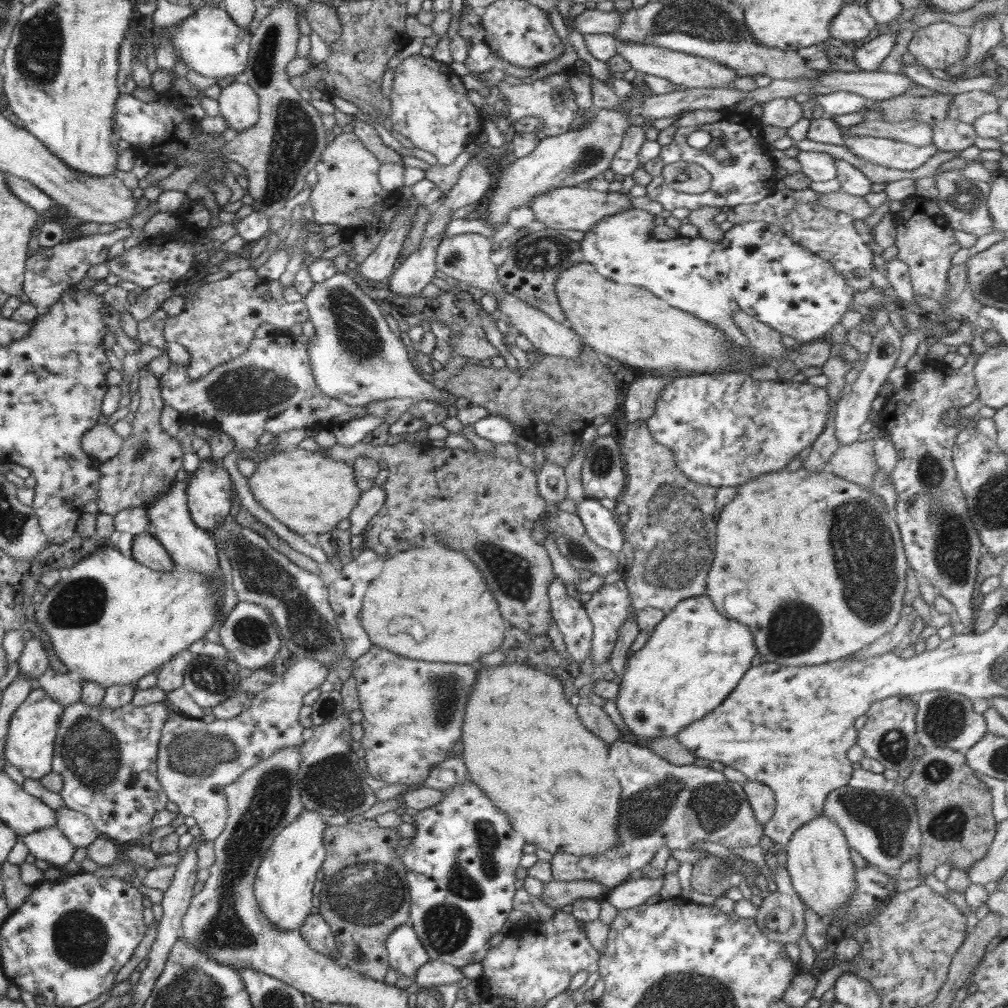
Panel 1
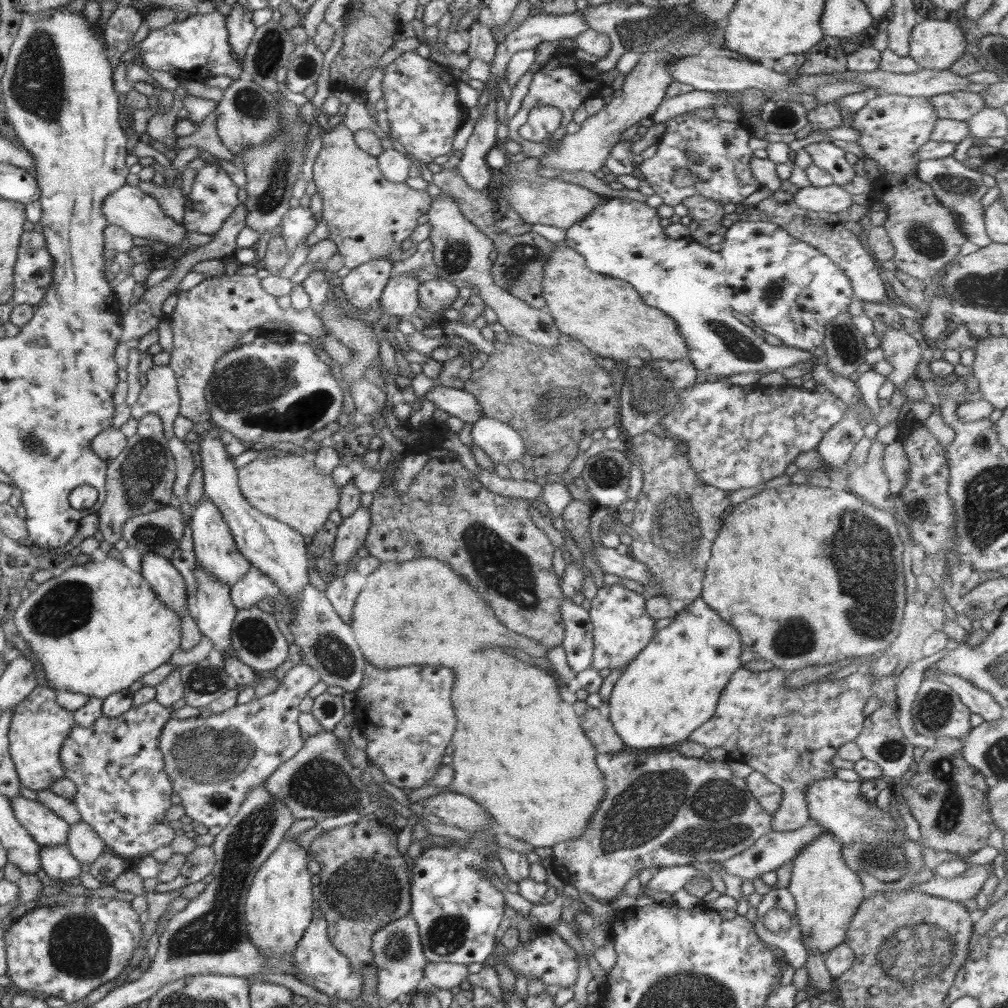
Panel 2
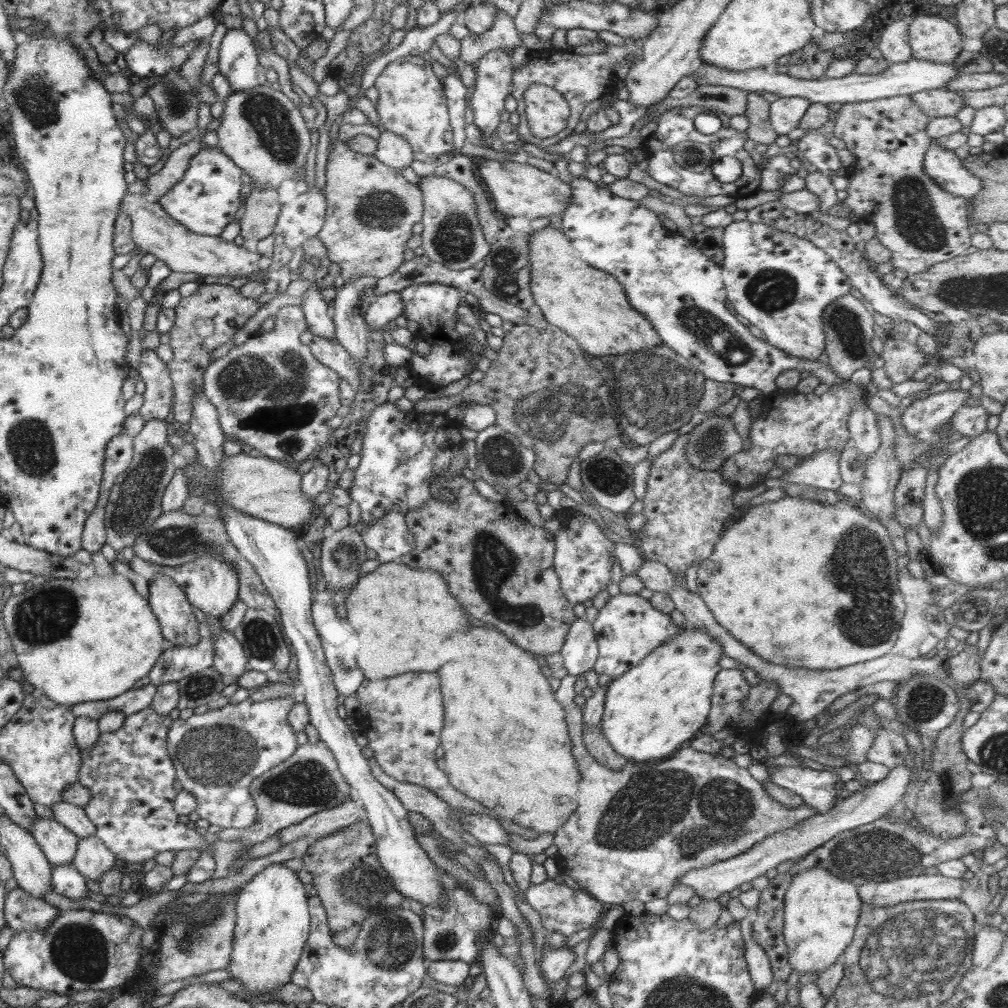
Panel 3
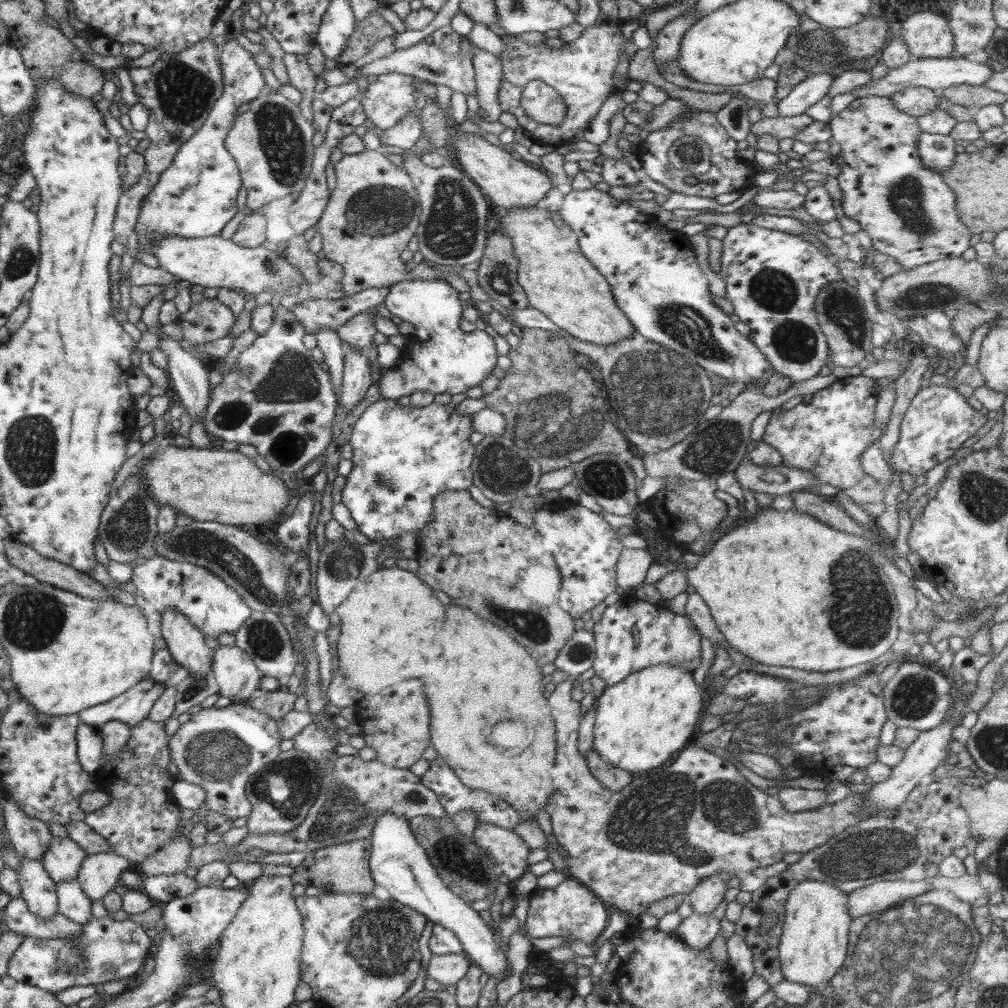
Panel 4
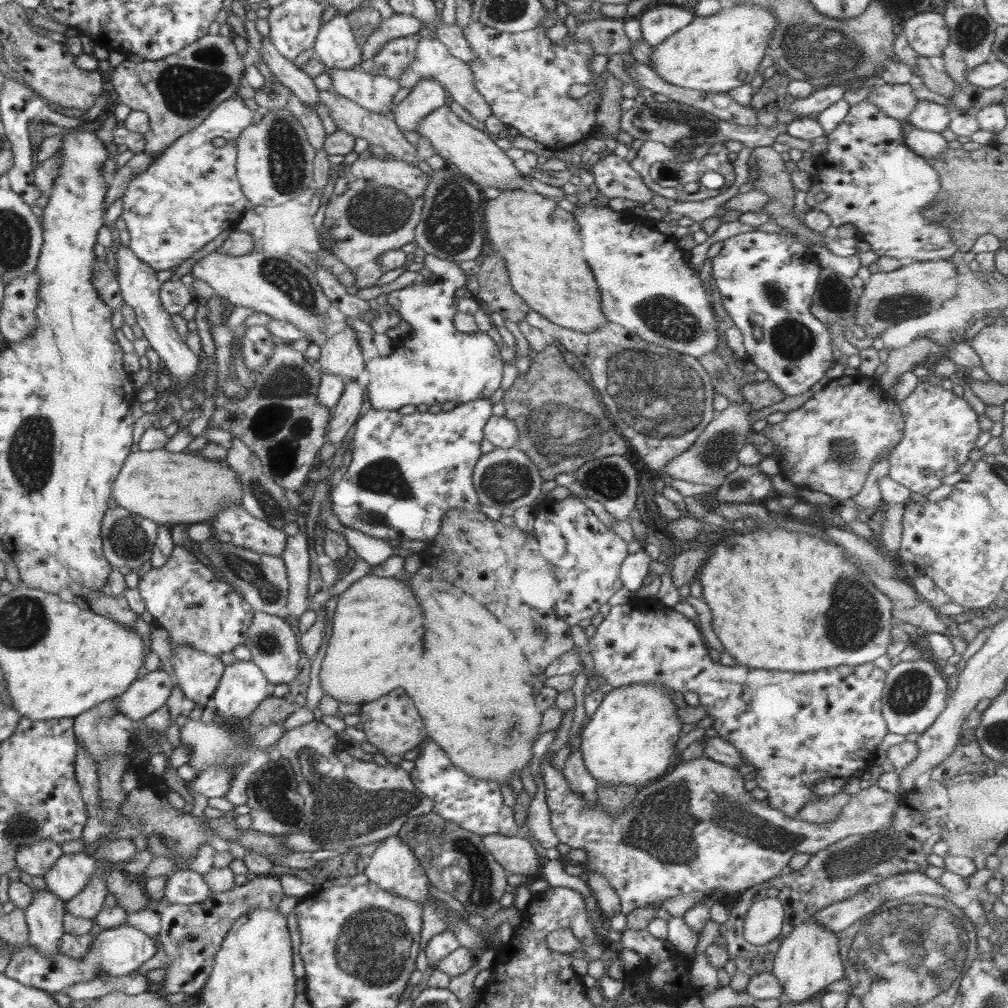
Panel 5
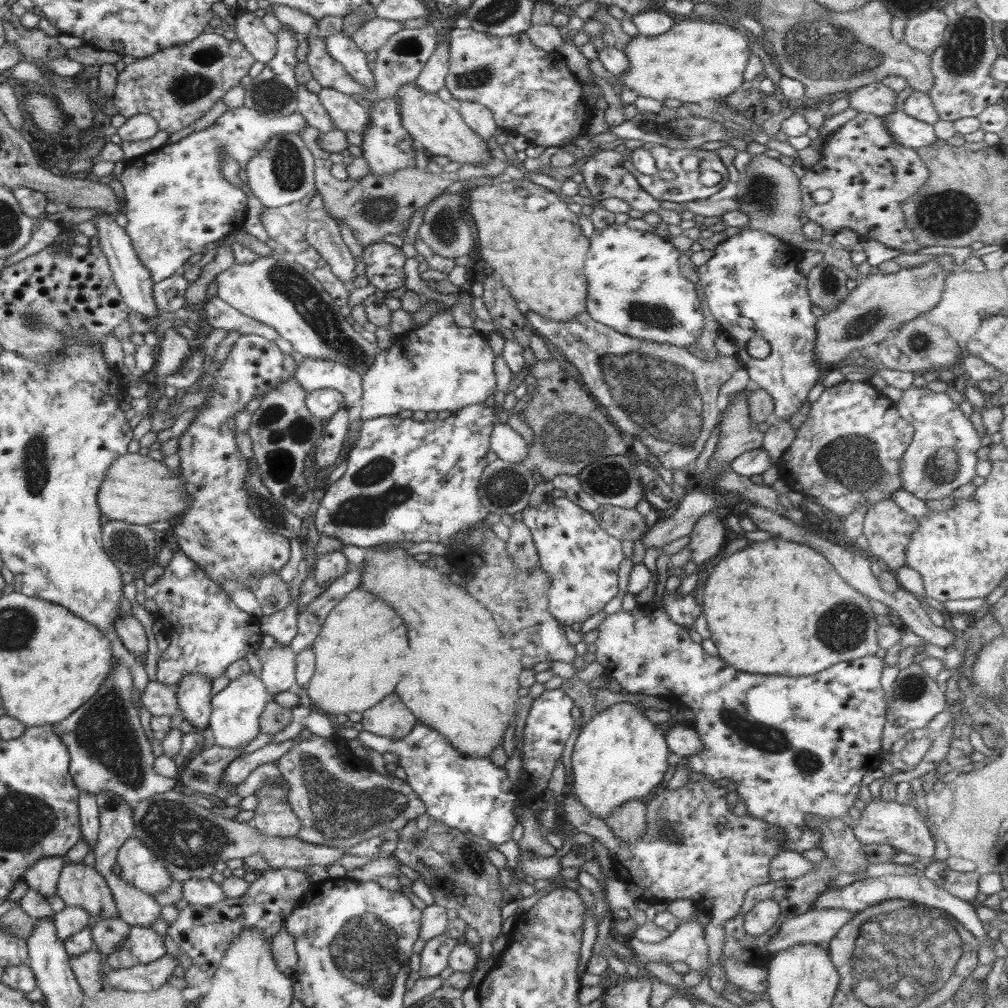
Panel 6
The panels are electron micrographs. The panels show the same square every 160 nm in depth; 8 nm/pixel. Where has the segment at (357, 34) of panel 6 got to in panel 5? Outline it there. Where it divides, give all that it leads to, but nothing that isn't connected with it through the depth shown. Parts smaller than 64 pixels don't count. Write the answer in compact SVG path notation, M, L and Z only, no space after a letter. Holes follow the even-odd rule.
M394 15L391 18L381 19L379 27L374 31L361 48L362 61L372 59L377 49L389 40L405 37L418 32L425 32L425 24L414 16Z

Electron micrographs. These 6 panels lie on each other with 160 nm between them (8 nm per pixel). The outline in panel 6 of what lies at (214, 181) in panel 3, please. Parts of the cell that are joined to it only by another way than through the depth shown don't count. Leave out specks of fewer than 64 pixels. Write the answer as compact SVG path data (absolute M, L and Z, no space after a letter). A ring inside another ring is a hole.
M245 106L229 108L212 125L202 131L191 133L176 144L160 146L138 158L125 159L124 170L119 177L119 182L125 190L125 215L128 219L125 231L132 241L138 258L150 271L155 283L180 271L193 254L205 253L206 244L220 242L227 235L242 228L248 208L246 194L240 186L234 186L224 178L221 171L223 163L221 154L227 152L241 167L244 167L250 158L266 147L266 143L275 134L291 132L301 134L306 127L306 119L298 112L270 120L258 111Z

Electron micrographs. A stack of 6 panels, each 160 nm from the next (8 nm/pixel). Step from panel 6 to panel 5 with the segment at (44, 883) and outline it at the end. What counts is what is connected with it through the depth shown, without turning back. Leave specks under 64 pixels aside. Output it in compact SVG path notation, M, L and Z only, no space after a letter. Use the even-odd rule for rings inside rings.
M40 838L36 843L22 844L20 850L16 851L14 860L20 871L44 878L44 874L52 869L62 854L62 848L56 842Z

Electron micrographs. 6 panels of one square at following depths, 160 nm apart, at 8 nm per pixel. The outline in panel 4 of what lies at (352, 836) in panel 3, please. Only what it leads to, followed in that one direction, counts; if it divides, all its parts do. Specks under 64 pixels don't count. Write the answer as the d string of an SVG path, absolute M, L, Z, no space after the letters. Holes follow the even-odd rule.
M371 838L326 846L322 849L309 851L296 872L289 878L294 883L305 888L314 886L321 888L326 894L360 894L360 896L373 896L374 879L370 873L369 859L372 850Z

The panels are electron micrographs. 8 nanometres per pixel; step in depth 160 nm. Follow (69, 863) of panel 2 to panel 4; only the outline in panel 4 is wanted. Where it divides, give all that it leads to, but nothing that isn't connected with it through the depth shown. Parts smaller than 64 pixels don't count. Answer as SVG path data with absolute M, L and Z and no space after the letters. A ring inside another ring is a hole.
M77 879L56 884L58 911L79 925L86 924L91 917L91 901L82 891Z

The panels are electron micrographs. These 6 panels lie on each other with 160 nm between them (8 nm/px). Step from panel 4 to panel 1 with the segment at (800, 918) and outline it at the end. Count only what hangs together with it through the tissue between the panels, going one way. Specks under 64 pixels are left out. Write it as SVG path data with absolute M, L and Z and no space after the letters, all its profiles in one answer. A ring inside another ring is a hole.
M820 814L796 830L785 850L788 853L787 870L798 897L812 912L832 920L835 911L846 905L856 891L855 865L844 831L836 823L832 823L832 820Z

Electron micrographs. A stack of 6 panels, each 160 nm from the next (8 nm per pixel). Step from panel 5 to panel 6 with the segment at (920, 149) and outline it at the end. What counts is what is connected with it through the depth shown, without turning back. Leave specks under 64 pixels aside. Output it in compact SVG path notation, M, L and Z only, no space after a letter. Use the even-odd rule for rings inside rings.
M894 110L883 116L889 135L902 146L915 151L936 142L933 125L908 116L903 110Z

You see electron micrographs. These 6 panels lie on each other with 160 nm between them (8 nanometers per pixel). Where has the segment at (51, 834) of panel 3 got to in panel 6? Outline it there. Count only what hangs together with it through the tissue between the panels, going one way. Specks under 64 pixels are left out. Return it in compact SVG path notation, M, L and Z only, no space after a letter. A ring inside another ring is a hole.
M85 862L64 864L56 885L56 895L67 906L82 907L90 916L119 916L106 880Z

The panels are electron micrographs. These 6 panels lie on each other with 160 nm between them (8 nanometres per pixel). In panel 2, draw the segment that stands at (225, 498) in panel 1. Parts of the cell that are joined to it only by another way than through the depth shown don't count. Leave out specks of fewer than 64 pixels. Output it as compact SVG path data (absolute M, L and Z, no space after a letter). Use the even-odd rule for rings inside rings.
M207 497L193 508L190 524L192 529L195 564L205 568L209 574L213 574L220 582L232 586L236 584L249 571L250 563L236 548L230 528L223 519L218 507Z

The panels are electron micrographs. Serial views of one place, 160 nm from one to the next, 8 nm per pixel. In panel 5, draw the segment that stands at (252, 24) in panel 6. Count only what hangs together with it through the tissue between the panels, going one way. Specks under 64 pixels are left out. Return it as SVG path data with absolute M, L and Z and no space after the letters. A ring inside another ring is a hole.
M269 36L261 38L261 45L261 60L267 64L273 76L283 82L306 106L315 106L319 102L319 90L315 87L313 78L291 60L284 58L270 42Z

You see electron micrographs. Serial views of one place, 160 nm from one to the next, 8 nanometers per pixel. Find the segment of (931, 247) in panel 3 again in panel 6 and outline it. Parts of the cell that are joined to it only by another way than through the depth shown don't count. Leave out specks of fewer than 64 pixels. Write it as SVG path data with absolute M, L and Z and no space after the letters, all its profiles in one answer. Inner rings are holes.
M859 112L838 130L824 137L823 141L825 145L820 152L820 160L810 168L805 168L805 174L799 178L802 208L806 218L832 232L850 228L857 232L861 240L876 240L888 248L902 250L904 254L926 247L917 243L912 231L907 227L901 202L911 197L928 180L929 170L914 149L898 144L889 135L883 117ZM819 188L832 191L830 201L824 204L814 203L812 192Z

